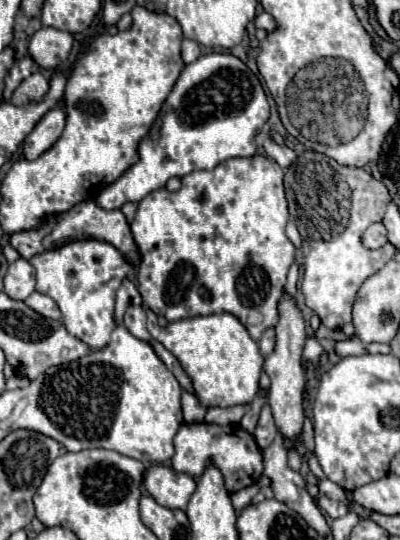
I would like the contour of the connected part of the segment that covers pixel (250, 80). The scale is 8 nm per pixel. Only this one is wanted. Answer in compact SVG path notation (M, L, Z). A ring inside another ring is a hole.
M210 53L186 65L170 91L156 125L140 143L140 159L96 199L102 209L140 203L148 193L166 185L170 177L184 177L194 169L214 169L232 157L252 157L256 135L270 115L258 77L230 53Z

